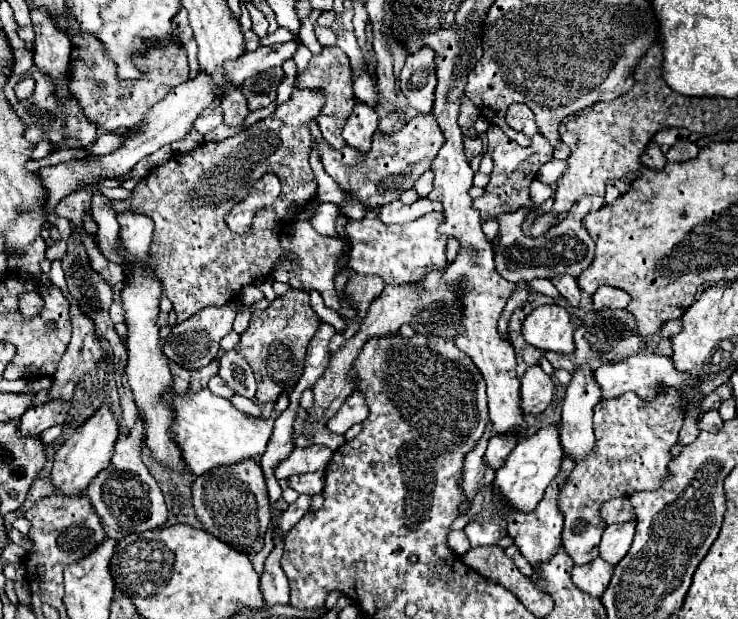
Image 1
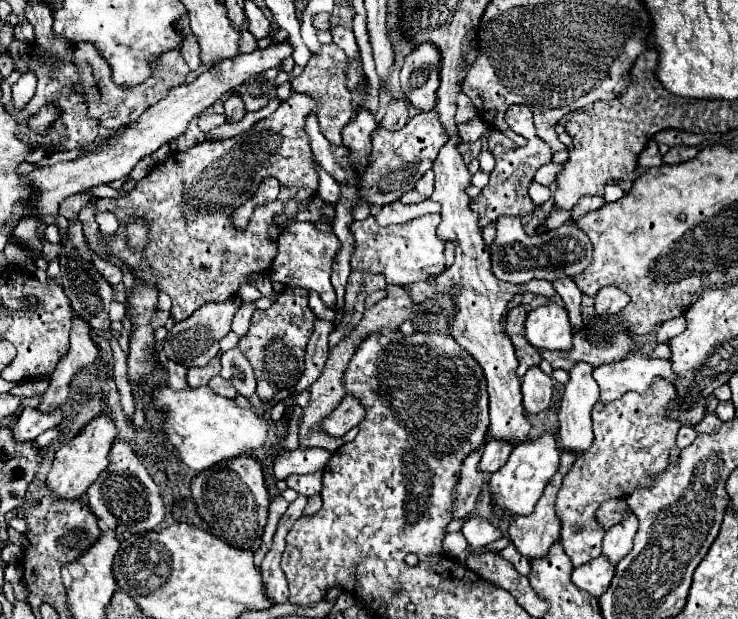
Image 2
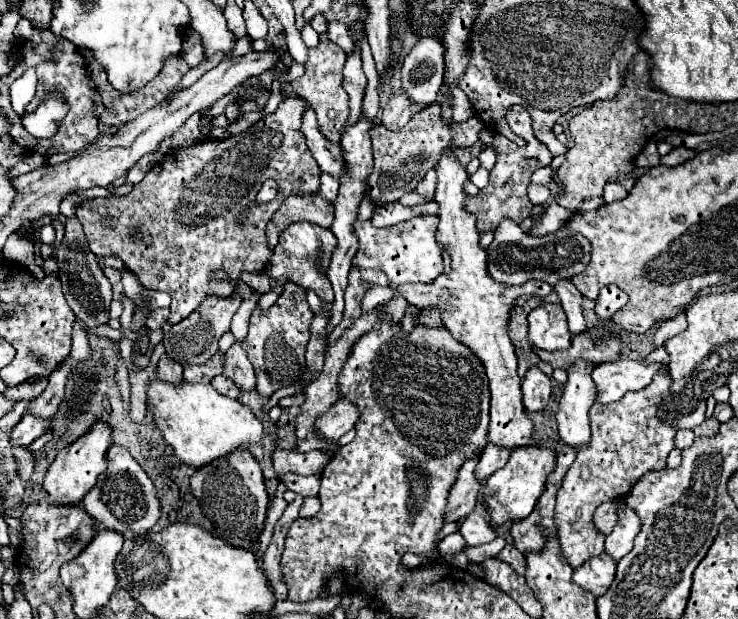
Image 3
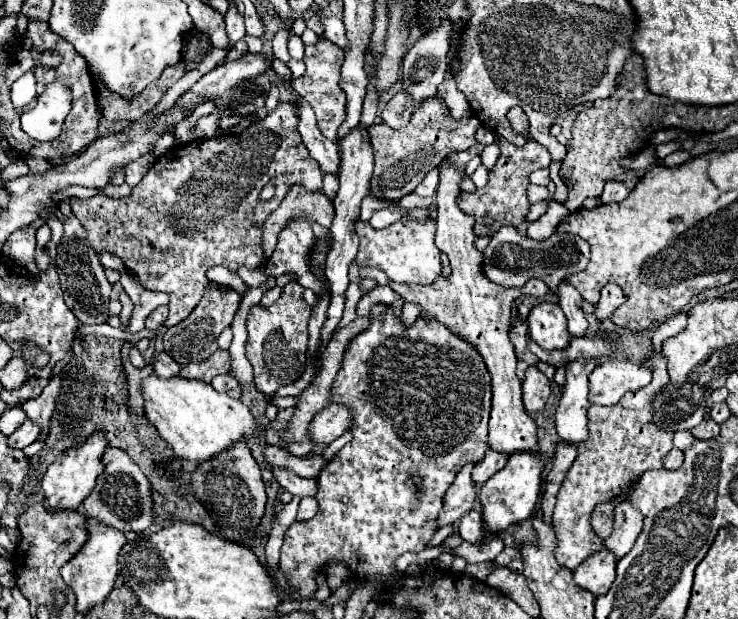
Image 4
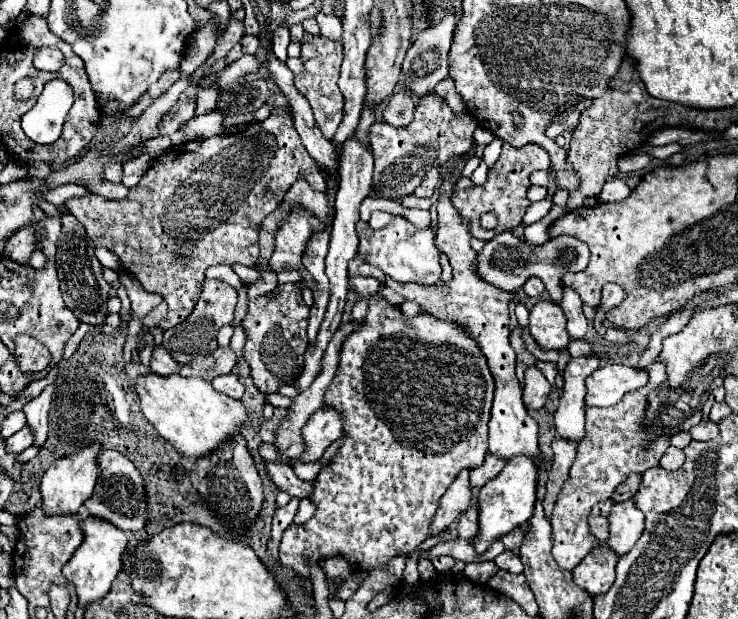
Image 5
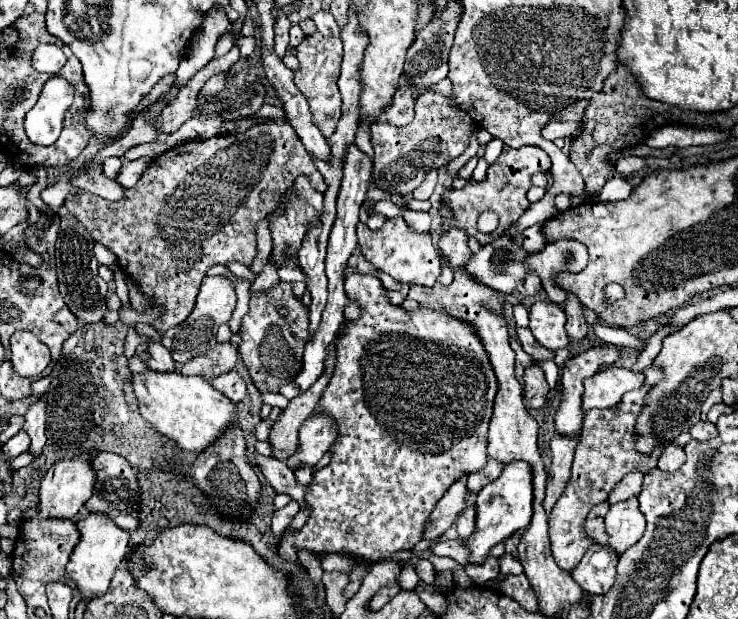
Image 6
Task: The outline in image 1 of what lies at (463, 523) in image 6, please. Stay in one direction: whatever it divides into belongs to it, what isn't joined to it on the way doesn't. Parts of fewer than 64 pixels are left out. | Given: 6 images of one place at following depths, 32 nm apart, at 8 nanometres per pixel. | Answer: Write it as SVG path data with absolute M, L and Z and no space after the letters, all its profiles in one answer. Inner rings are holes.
M470 520L464 526L464 532L466 532L472 548L496 544L502 536L506 536L506 532L498 524L494 524L494 522L480 522L480 520Z

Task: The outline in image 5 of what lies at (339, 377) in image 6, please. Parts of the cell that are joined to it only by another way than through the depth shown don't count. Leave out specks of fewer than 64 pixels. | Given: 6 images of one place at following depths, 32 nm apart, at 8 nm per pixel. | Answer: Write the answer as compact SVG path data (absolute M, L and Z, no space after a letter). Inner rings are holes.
M360 276L348 278L348 290L356 292L360 300L368 302L368 312L362 318L362 324L358 328L354 328L354 332L350 336L344 338L342 348L340 348L340 364L336 370L336 376L332 380L332 384L326 390L324 396L324 404L330 408L334 408L336 412L342 414L342 428L344 428L344 444L338 448L338 452L334 454L334 458L330 460L328 466L324 466L316 480L314 480L314 490L312 496L308 496L314 504L316 504L316 512L314 516L304 524L304 526L290 526L280 542L280 562L284 566L290 566L298 572L298 576L312 588L310 584L310 566L308 560L312 562L320 562L328 556L344 556L352 566L362 568L362 570L374 570L378 566L386 566L394 556L404 554L404 552L414 552L418 548L418 544L422 540L428 538L430 532L430 522L434 518L434 512L440 504L442 494L448 490L448 486L452 484L452 480L460 474L460 470L464 468L478 468L480 464L484 464L486 458L486 450L488 450L488 420L490 420L490 408L492 408L492 398L494 398L494 376L488 368L486 356L482 354L480 346L476 344L476 340L472 340L472 336L468 336L466 330L462 330L458 324L454 322L446 322L440 320L428 312L420 312L416 314L412 320L408 320L400 308L388 304L382 296L380 296L380 282L372 276Z

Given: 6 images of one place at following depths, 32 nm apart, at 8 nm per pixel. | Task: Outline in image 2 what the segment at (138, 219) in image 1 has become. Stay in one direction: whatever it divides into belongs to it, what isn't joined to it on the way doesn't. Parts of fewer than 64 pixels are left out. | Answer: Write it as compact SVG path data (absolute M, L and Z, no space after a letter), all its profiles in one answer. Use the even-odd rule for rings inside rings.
M132 220L126 224L128 228L128 244L132 248L144 248L148 244L148 224L144 220Z

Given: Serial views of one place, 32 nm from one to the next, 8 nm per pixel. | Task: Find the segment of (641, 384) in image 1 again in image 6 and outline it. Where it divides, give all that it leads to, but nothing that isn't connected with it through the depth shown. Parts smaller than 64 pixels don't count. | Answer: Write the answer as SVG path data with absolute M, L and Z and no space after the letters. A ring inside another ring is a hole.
M606 368L604 372L584 380L582 412L586 414L592 408L616 406L626 392L640 388L642 382L644 374L634 374L626 368Z

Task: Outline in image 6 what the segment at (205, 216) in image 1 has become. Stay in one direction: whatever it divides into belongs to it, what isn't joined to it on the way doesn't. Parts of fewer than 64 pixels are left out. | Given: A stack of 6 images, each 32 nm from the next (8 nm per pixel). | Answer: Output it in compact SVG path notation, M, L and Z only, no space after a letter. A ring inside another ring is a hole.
M270 118L266 124L254 124L244 134L192 140L170 148L152 160L142 178L132 188L126 188L118 202L78 190L64 200L64 206L86 226L96 242L116 254L120 268L140 286L142 294L164 306L162 316L152 322L156 332L164 336L166 330L182 324L190 316L196 304L198 288L210 266L228 264L232 260L246 266L252 264L256 256L256 222L266 218L268 212L278 206L280 196L300 174L306 174L318 192L326 190L324 178L312 164L292 126L286 120Z

